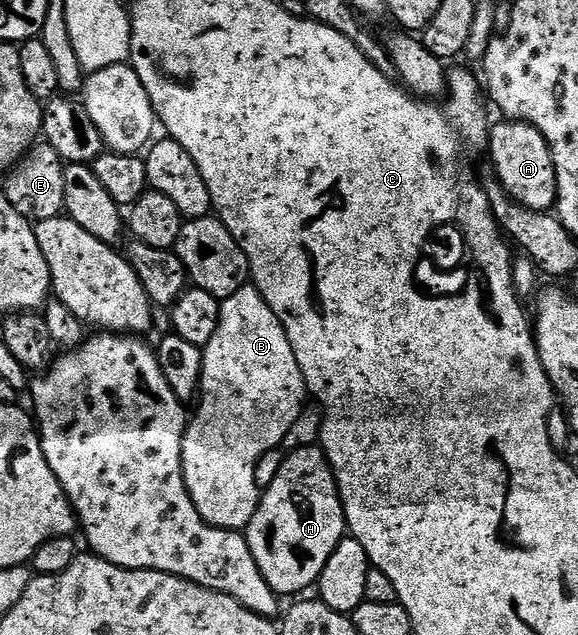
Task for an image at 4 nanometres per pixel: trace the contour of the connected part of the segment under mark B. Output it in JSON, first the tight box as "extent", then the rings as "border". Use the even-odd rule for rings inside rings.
{"extent":[183,286,307,530],"border":[[[246,286],[235,291],[231,297],[221,301],[221,313],[219,314],[219,330],[215,330],[215,338],[203,349],[201,357],[201,383],[199,385],[199,399],[196,401],[197,413],[192,413],[185,429],[185,441],[183,442],[183,474],[185,475],[185,485],[199,510],[201,517],[211,526],[216,528],[232,528],[234,530],[244,530],[249,527],[251,518],[255,510],[261,505],[262,485],[257,485],[257,467],[261,464],[261,459],[268,452],[273,452],[289,436],[289,431],[297,424],[297,419],[301,416],[301,411],[305,408],[307,401],[307,389],[305,379],[299,370],[299,362],[295,362],[295,350],[291,350],[291,342],[271,306],[259,294],[259,290],[252,286]]]}

